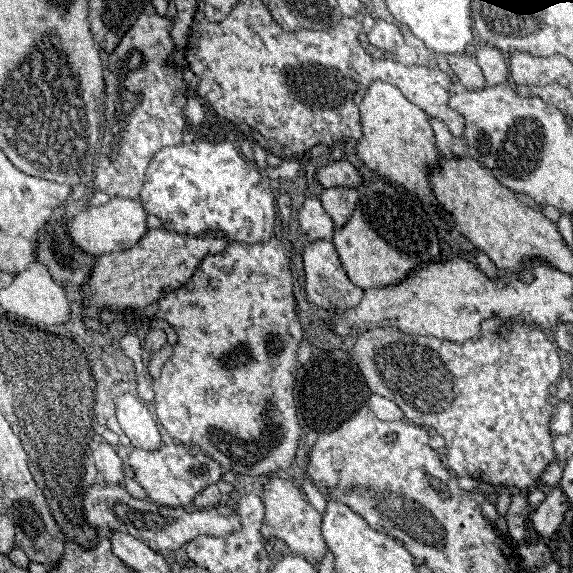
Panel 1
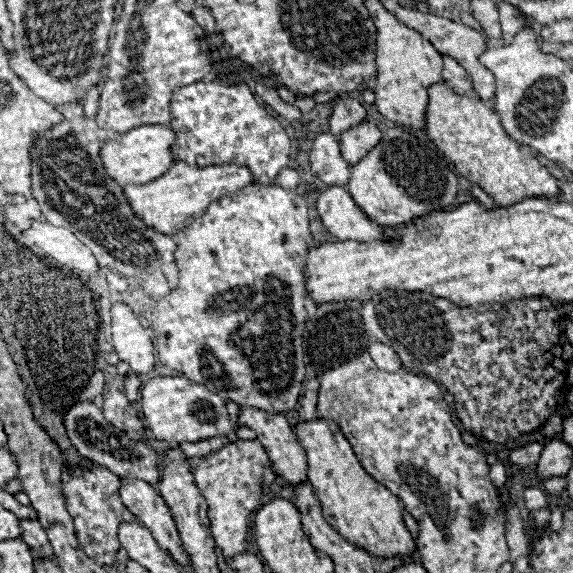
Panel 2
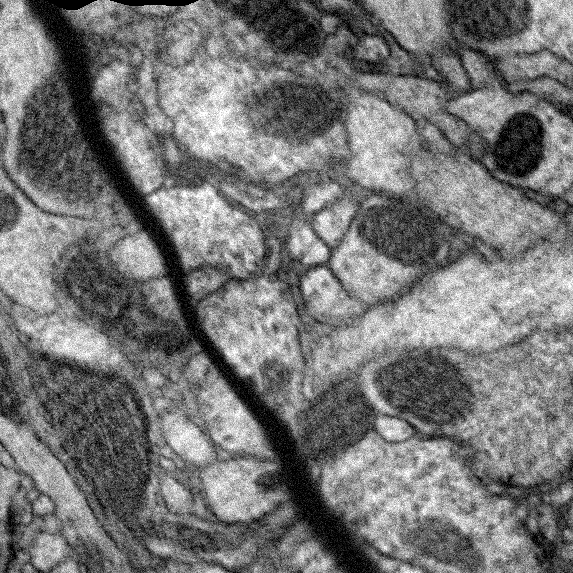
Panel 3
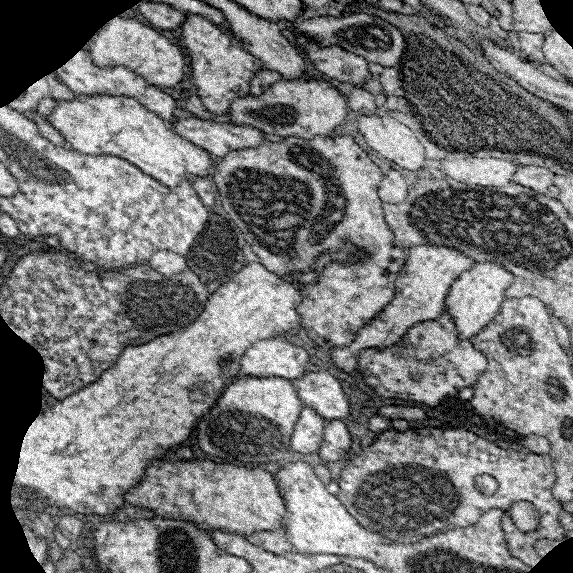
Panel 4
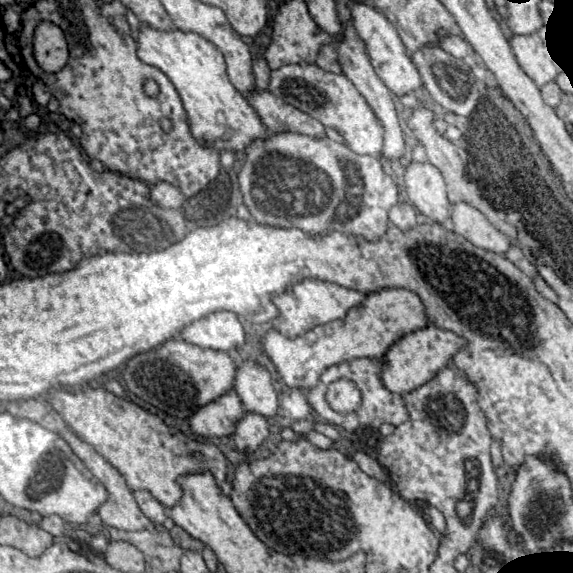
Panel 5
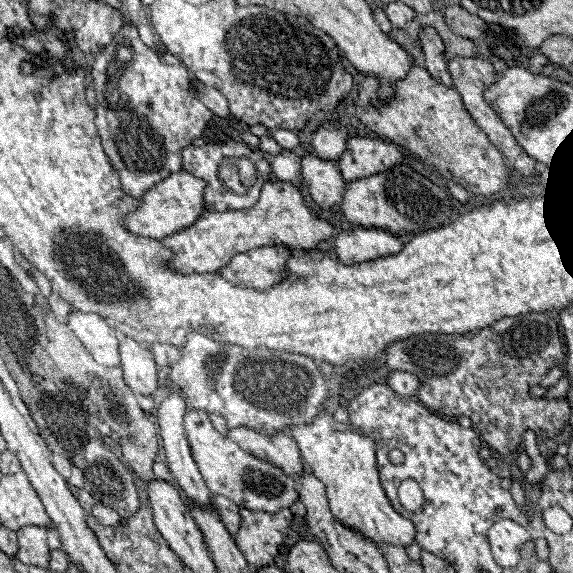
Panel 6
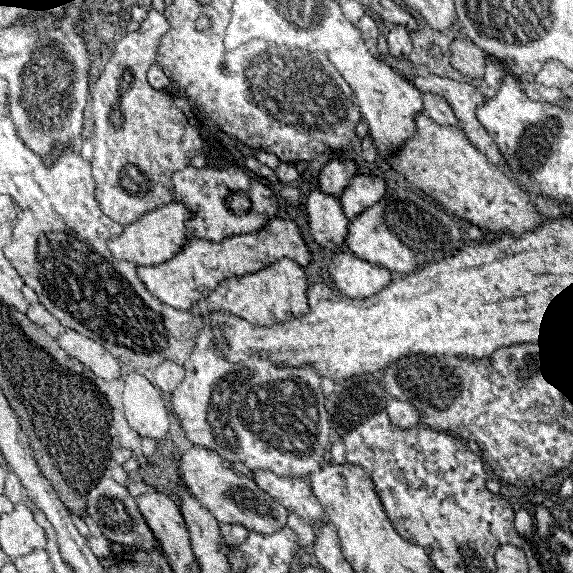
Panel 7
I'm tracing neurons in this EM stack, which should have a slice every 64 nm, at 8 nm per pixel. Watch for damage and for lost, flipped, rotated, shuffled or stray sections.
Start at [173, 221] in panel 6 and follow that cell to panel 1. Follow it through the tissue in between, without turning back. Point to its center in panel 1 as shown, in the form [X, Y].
[121, 224]

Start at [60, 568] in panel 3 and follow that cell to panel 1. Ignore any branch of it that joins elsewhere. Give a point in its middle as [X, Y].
[1, 533]

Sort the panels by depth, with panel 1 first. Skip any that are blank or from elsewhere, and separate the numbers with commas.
1, 3, 2, 4, 7, 5, 6

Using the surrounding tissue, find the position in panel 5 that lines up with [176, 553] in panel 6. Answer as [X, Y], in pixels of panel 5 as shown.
[379, 13]

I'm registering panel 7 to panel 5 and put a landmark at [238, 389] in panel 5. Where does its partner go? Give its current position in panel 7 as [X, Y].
[344, 215]

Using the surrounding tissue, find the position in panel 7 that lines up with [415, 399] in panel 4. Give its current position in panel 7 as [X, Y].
[248, 176]

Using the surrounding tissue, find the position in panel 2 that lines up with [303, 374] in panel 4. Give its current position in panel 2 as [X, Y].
[332, 187]

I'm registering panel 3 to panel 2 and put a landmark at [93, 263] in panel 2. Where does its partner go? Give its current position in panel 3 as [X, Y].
[127, 364]

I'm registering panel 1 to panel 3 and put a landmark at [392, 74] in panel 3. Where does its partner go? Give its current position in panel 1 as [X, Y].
[406, 62]

